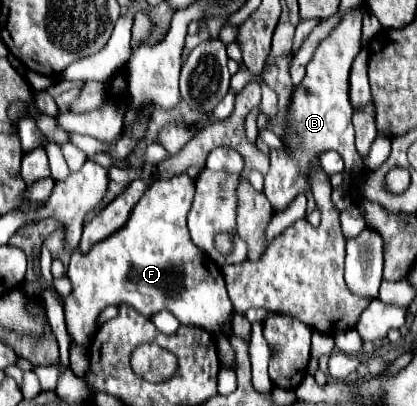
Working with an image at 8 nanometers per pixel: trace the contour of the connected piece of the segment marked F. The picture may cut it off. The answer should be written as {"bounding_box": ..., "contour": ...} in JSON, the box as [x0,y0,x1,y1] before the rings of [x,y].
{"bounding_box":[66,175,232,347],"contour":[[[176,175],[170,179],[158,179],[150,185],[150,189],[144,193],[144,197],[136,203],[128,223],[112,237],[116,243],[110,243],[108,239],[96,243],[88,255],[80,255],[80,249],[76,249],[70,257],[68,265],[68,279],[72,281],[72,295],[66,297],[66,325],[68,331],[74,337],[76,345],[88,347],[92,341],[92,335],[96,333],[96,317],[100,311],[108,305],[128,305],[136,309],[144,317],[152,317],[154,313],[168,309],[182,325],[194,325],[208,331],[220,331],[226,337],[232,337],[232,303],[226,293],[224,277],[220,275],[220,269],[192,243],[186,217],[192,207],[194,199],[194,181],[188,175]]]}

